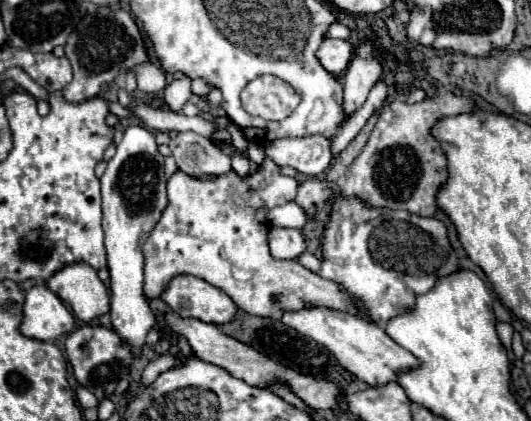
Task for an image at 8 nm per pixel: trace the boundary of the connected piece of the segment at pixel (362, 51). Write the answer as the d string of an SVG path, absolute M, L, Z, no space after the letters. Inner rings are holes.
M364 38L356 46L356 54L352 62L348 64L342 86L344 86L344 110L348 114L354 114L356 108L360 108L372 90L372 86L382 76L382 64L374 56L374 42L370 38Z

